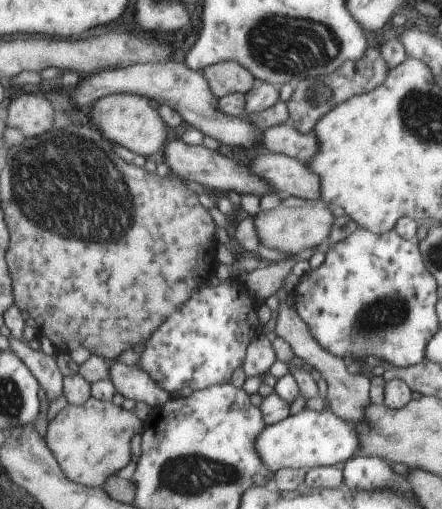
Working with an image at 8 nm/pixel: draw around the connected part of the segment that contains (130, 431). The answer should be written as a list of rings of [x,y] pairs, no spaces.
[[[91,397],[84,405],[75,406],[68,404],[59,411],[59,414],[49,422],[45,441],[55,460],[61,467],[63,474],[74,483],[88,486],[89,488],[102,488],[105,481],[126,467],[131,460],[131,440],[137,434],[142,434],[145,429],[144,423],[136,417],[133,411],[127,411],[123,407],[117,407],[108,400]]]

